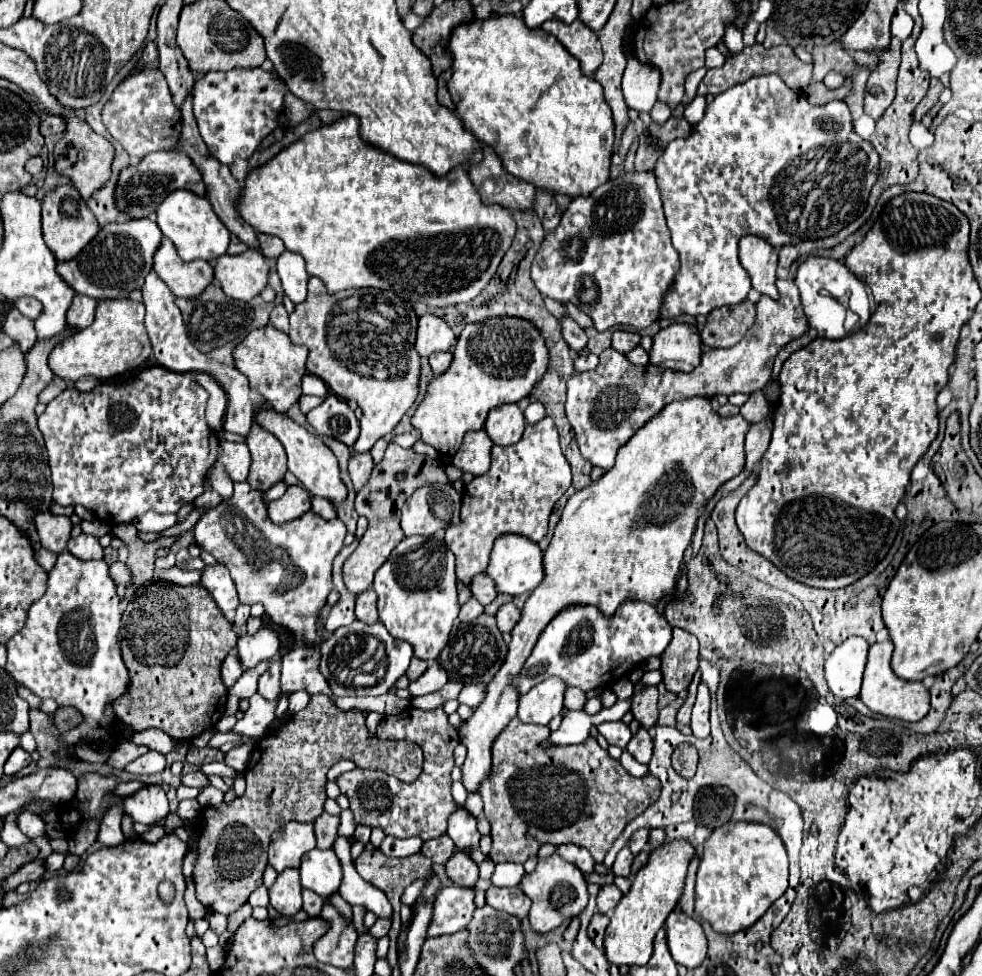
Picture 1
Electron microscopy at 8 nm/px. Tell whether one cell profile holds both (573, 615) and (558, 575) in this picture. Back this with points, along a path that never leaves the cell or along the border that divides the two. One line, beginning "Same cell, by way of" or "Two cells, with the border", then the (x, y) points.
Two cells, with the border (548, 626), (549, 622), (552, 622), (552, 619), (556, 617), (558, 613), (561, 613), (567, 606), (570, 605), (591, 605), (596, 606), (600, 610)

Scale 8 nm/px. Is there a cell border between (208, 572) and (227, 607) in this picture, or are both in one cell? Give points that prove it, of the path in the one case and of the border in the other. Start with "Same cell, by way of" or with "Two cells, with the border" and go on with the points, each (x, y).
Same cell, by way of (220, 589)

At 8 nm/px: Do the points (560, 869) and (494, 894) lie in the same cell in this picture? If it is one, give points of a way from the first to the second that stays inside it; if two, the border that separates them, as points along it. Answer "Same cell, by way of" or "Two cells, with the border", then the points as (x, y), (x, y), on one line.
Two cells, with the border (519, 886), (521, 887), (521, 890), (523, 890), (523, 892), (531, 899), (532, 902), (528, 919)

